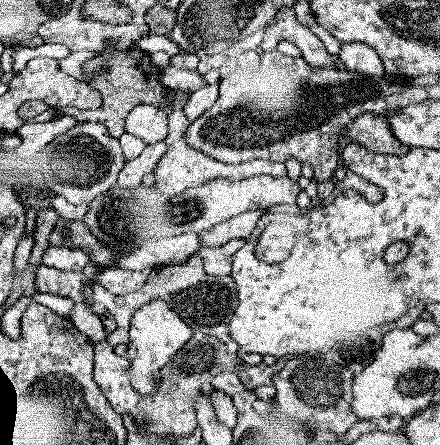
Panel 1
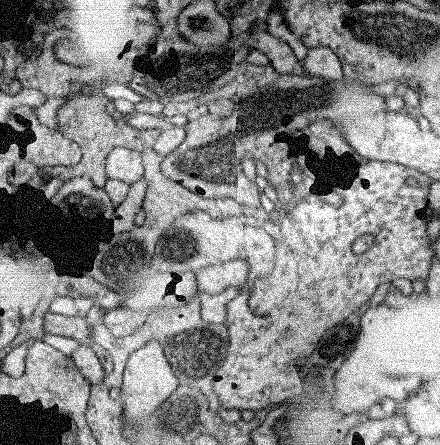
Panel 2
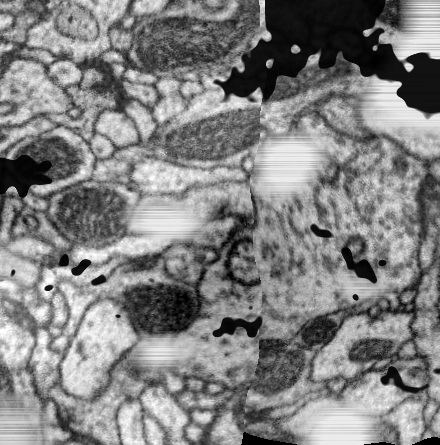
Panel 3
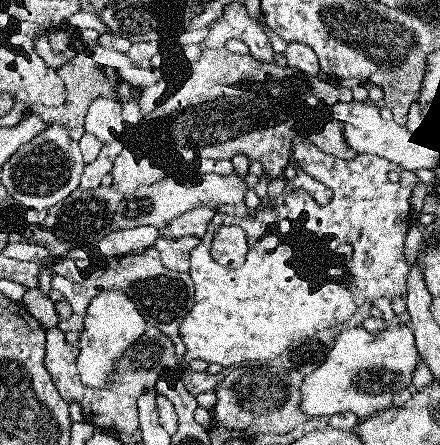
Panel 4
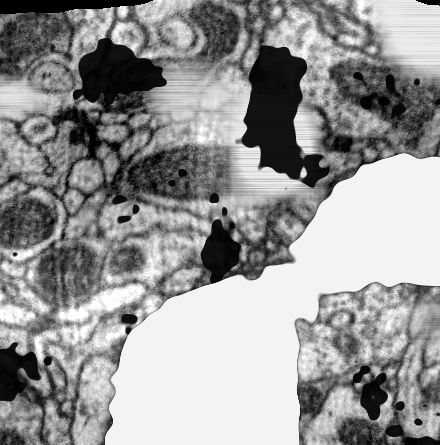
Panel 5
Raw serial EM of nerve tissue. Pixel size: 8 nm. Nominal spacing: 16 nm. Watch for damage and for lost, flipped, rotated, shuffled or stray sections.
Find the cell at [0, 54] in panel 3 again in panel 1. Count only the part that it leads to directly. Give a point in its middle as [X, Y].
[7, 58]

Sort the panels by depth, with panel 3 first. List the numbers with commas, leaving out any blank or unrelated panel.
3, 5, 4, 1, 2

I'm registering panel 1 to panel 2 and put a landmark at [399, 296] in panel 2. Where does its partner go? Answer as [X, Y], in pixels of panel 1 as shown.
[430, 324]

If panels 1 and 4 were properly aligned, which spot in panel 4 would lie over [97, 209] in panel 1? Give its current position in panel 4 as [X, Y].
[58, 212]

